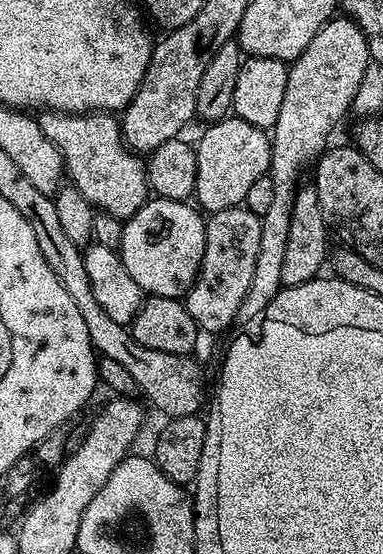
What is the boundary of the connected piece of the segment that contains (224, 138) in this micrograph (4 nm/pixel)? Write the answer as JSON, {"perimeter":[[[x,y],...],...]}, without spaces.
{"perimeter":[[[237,116],[211,122],[205,129],[196,141],[194,198],[203,211],[215,214],[224,208],[243,205],[248,188],[252,188],[256,180],[267,177],[270,168],[270,134]]]}

